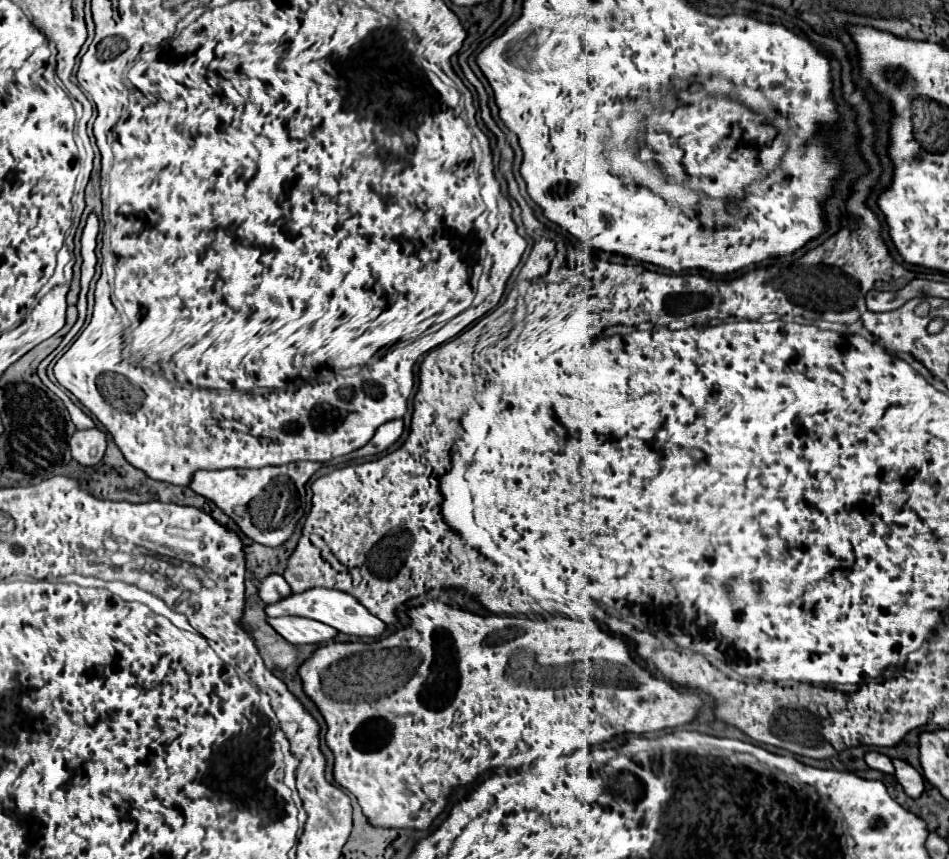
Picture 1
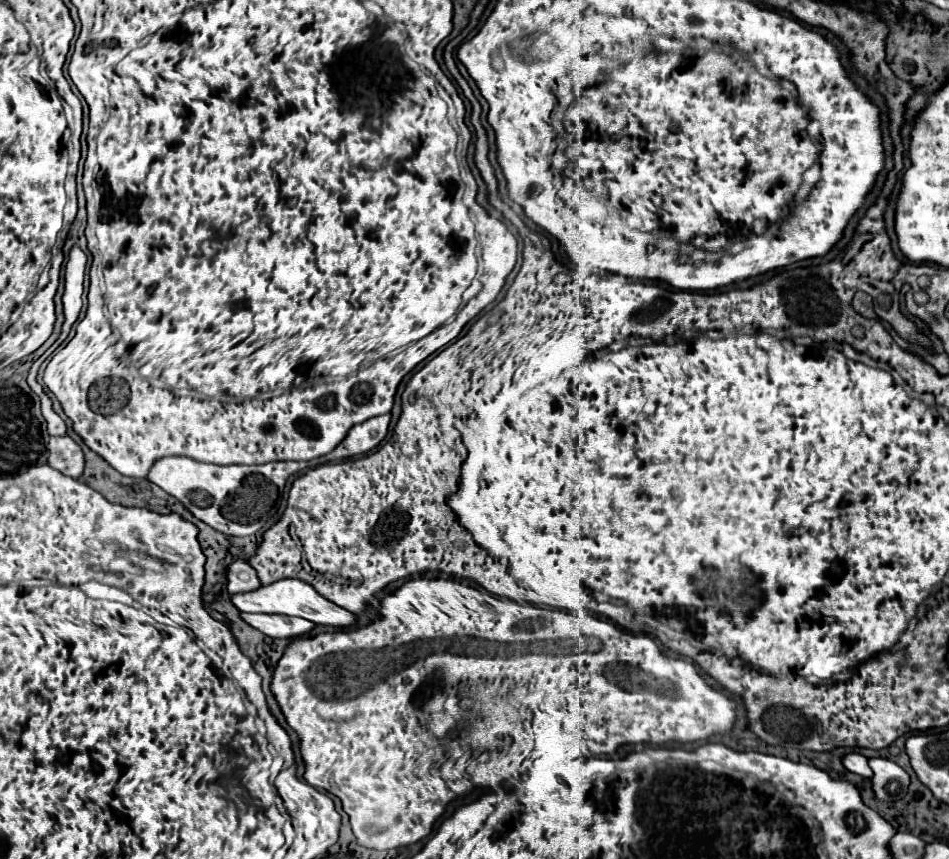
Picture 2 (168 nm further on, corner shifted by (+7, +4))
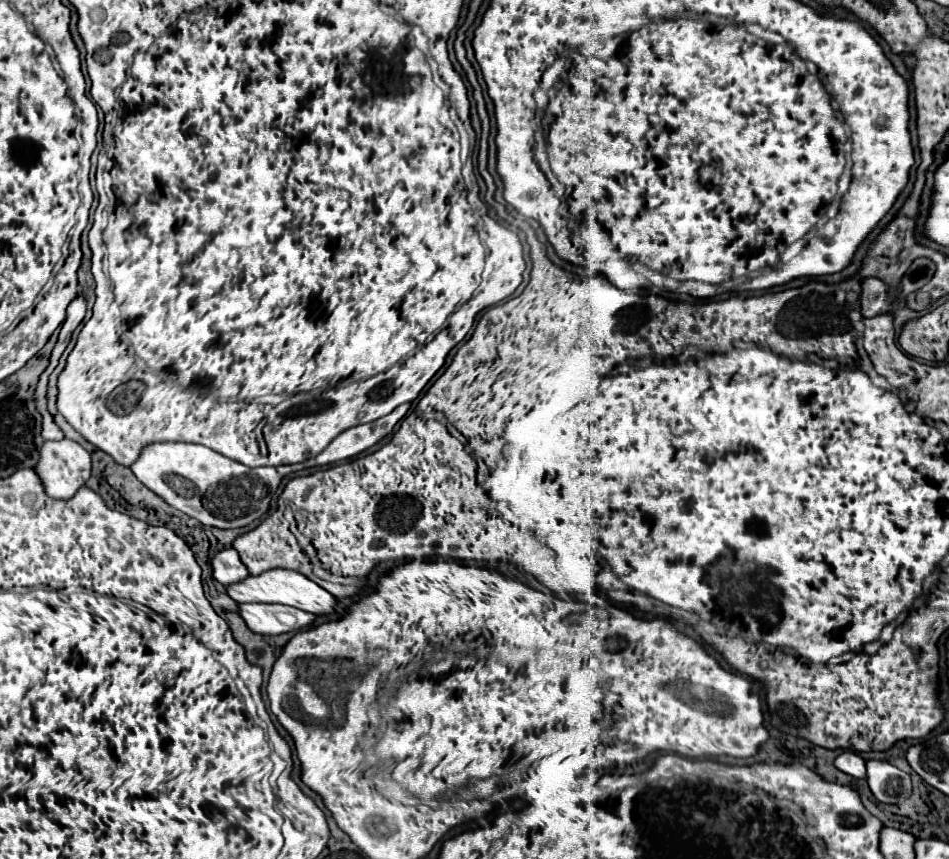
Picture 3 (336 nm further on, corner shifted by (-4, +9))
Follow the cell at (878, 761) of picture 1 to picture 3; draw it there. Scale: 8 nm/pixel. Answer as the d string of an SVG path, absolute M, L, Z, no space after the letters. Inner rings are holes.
M843 751L837 759L835 759L837 769L857 777L857 779L865 779L867 777L867 767L865 767L865 759L861 755L857 755L855 751Z

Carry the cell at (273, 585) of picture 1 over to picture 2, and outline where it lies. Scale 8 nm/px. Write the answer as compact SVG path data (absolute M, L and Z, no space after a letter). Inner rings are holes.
M236 560L226 568L226 588L230 594L256 590L258 586L260 586L260 580L248 562Z

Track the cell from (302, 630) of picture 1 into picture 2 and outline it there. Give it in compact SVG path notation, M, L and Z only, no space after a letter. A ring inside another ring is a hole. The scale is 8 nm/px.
M242 614L240 616L248 626L260 630L270 638L298 638L308 634L314 624L302 618L292 616L276 616L276 614Z

